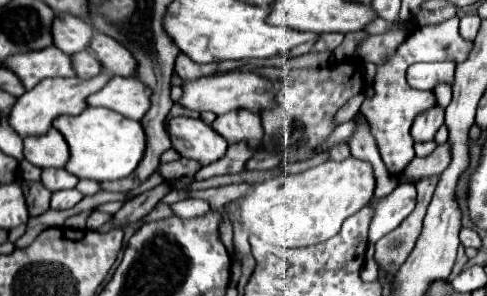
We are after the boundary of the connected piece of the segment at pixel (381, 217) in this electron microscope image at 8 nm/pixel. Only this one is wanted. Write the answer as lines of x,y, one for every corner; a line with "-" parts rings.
399,184
391,194
383,198
373,198
369,202
373,208
373,218
369,224
369,242
375,244
391,230
395,230
415,208
415,186

